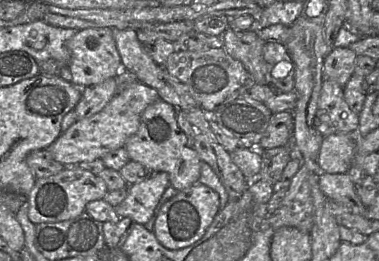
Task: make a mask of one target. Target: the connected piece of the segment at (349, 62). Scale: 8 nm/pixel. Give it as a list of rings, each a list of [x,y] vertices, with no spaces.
[[[334,47],[325,58],[323,80],[337,82],[343,88],[355,73],[357,54],[349,47]]]

